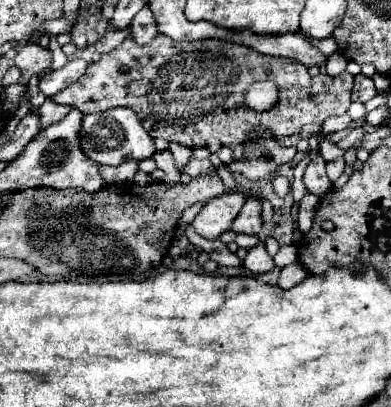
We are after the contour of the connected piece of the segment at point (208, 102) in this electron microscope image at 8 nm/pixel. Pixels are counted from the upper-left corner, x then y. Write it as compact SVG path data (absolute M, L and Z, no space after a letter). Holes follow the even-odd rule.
M128 33L128 37L116 51L102 55L98 63L90 63L82 79L74 81L70 87L60 91L52 99L56 103L68 103L80 109L82 113L98 113L110 107L126 105L134 109L134 113L152 137L162 137L166 141L174 141L186 147L206 147L212 149L212 153L216 153L222 145L240 145L246 139L246 133L256 125L256 121L268 127L286 147L300 139L308 139L310 135L318 135L322 123L328 117L344 115L348 111L352 103L352 83L354 77L350 77L350 73L342 73L338 77L320 73L316 77L310 77L302 63L298 65L292 59L262 55L254 49L236 43L226 43L218 39L174 41L160 33L148 45L138 45L134 43L134 39L130 39ZM258 81L274 81L278 85L278 103L270 111L254 111L244 103L246 89Z

